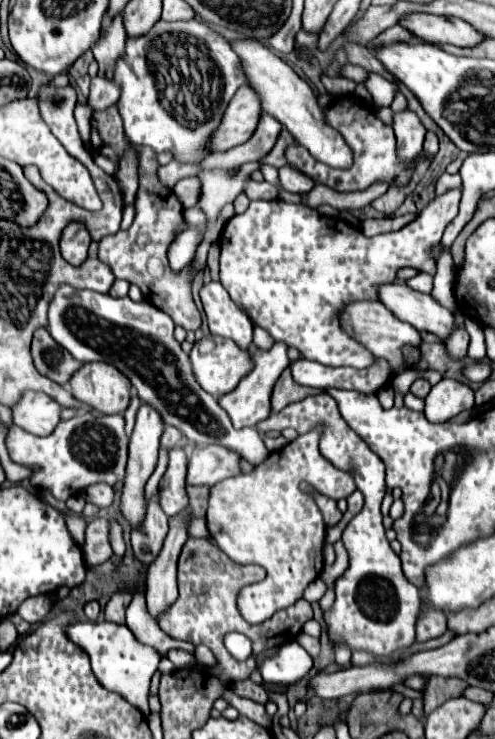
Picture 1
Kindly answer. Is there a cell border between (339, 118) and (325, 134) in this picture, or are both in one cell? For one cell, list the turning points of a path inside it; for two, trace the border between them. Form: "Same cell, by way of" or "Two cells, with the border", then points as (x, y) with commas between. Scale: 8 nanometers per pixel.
Two cells, with the border (354, 162), (354, 153), (351, 146), (345, 141), (343, 134), (327, 123), (325, 107)

